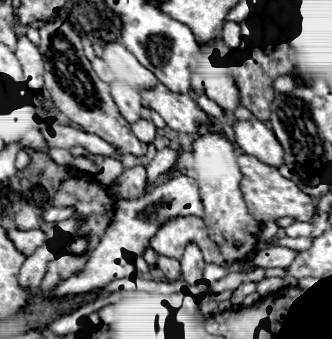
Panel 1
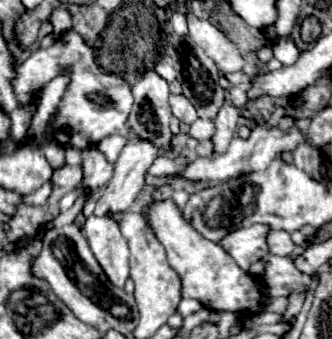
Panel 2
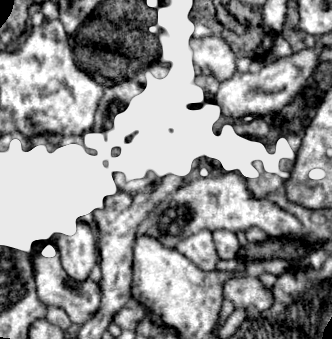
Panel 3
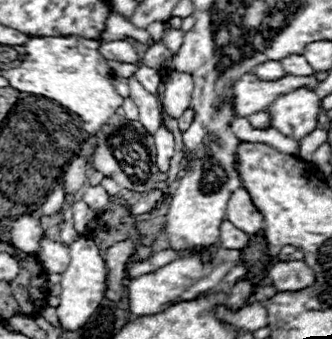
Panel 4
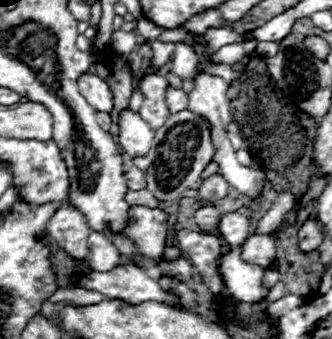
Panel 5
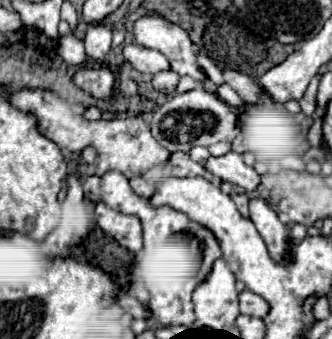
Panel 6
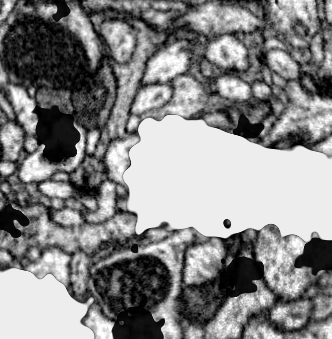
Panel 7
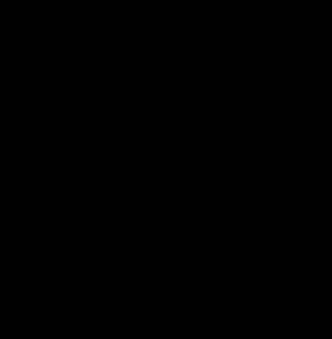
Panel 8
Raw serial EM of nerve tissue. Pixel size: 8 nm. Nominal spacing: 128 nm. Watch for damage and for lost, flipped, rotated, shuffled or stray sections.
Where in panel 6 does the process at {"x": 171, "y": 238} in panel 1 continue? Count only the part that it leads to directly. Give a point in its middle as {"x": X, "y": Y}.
{"x": 127, "y": 230}

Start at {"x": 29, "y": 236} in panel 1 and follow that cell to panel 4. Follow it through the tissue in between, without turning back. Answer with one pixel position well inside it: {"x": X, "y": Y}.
{"x": 184, "y": 280}

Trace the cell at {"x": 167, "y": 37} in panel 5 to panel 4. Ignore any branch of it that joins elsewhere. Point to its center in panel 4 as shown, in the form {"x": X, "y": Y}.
{"x": 122, "y": 51}

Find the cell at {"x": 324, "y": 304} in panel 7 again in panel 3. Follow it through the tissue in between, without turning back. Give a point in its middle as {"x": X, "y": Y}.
{"x": 245, "y": 291}

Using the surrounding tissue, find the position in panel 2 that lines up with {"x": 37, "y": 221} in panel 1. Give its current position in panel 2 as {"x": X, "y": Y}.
{"x": 314, "y": 107}

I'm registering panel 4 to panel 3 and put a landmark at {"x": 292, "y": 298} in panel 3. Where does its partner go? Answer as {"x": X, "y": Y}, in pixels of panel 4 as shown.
{"x": 290, "y": 293}

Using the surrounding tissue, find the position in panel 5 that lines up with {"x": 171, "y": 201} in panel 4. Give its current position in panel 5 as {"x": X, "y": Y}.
{"x": 142, "y": 208}

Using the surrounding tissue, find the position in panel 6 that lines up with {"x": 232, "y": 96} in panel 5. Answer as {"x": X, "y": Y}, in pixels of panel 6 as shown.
{"x": 253, "y": 70}

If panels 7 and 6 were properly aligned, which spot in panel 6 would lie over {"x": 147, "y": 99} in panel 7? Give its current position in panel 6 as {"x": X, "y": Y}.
{"x": 168, "y": 62}

